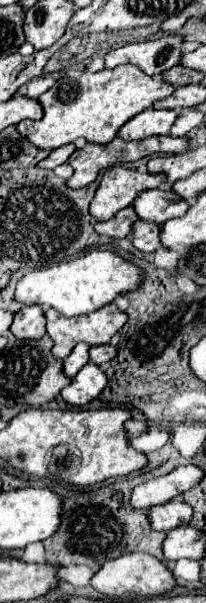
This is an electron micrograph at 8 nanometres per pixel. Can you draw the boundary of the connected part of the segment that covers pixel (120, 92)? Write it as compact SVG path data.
M121 64L113 70L99 70L99 72L89 72L85 70L79 80L73 80L69 76L59 78L41 98L39 102L43 104L43 118L33 122L33 120L21 120L17 126L19 134L29 138L31 144L37 148L45 150L55 150L63 144L75 142L79 136L87 138L87 142L97 142L97 144L107 144L111 138L117 136L119 128L131 120L135 114L147 110L153 106L153 102L163 100L171 96L175 88L167 84L161 78L147 76L141 68L133 64Z

